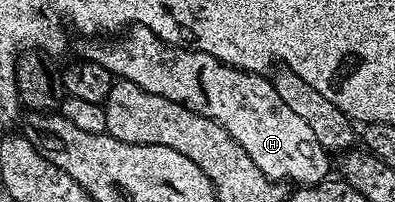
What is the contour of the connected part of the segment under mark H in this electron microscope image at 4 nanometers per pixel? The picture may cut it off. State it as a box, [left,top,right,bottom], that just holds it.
[85,24,331,186]

